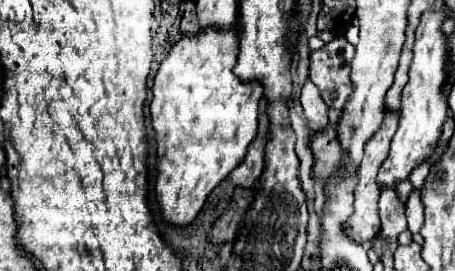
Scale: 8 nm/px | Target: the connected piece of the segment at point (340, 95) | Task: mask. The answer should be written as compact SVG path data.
M334 37L322 49L312 51L312 57L310 57L310 79L320 89L326 105L332 109L338 109L338 111L344 109L346 101L350 99L350 95L354 91L352 81L350 81L350 71L352 71L350 61L354 59L354 51L356 51L356 47L346 37Z

